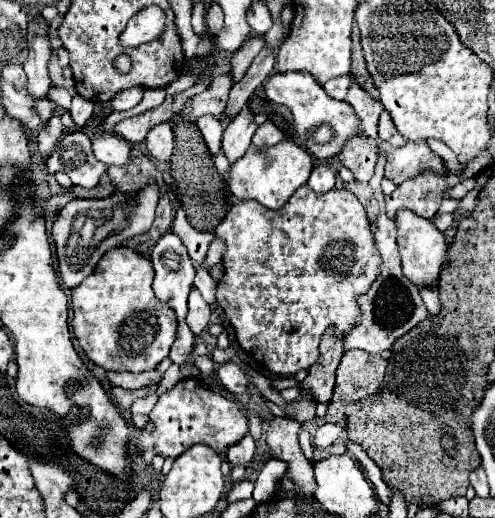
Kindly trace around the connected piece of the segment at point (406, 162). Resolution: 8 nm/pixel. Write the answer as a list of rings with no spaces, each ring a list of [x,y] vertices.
[[[378,140],[378,148],[382,148],[386,156],[386,178],[396,186],[404,180],[414,180],[424,172],[434,172],[446,178],[444,160],[430,150],[426,140],[406,142],[402,148],[394,148],[388,142]]]

